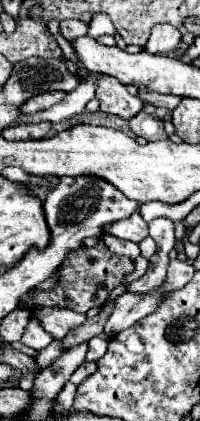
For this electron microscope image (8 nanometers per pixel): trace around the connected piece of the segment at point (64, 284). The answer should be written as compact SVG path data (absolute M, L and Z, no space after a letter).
M99 238L99 242L91 248L81 246L73 252L67 254L69 258L65 258L65 264L59 266L59 278L55 282L55 286L49 292L33 292L21 298L21 306L23 308L33 308L33 306L65 306L71 308L75 312L87 312L89 308L101 308L107 300L107 294L119 286L121 278L131 274L135 264L131 258L127 256L117 256L113 254L103 240Z

